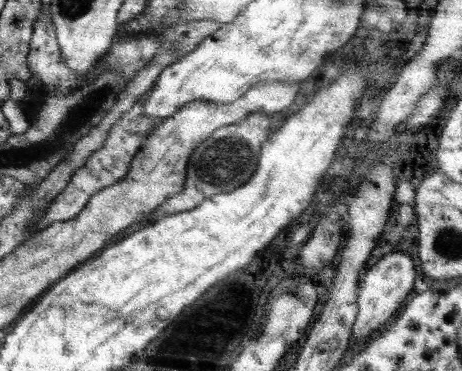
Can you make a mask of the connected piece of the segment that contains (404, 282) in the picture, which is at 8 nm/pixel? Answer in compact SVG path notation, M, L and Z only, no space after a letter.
M393 251L393 253L385 254L375 265L371 266L367 271L363 272L359 291L357 293L357 303L359 311L357 311L357 319L353 323L353 339L351 345L357 343L359 339L365 339L373 333L373 329L379 329L381 325L385 325L389 321L389 317L399 309L399 305L405 301L405 297L411 293L413 289L413 281L417 277L415 271L415 263L413 259L403 251Z

